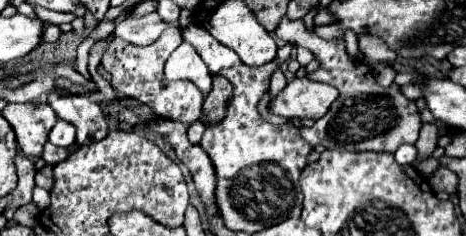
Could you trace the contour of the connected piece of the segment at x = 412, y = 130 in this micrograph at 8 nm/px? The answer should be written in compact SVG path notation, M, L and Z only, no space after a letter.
M283 16L277 24L277 30L275 30L277 38L281 38L283 42L287 44L293 44L293 46L303 46L307 50L313 52L313 58L319 62L319 70L315 70L313 74L309 74L311 80L315 82L325 82L325 84L331 84L339 90L339 98L333 102L331 110L327 112L327 116L323 116L321 120L317 120L311 128L299 128L301 130L301 136L317 146L325 146L327 150L373 150L373 152L395 152L401 144L415 144L417 138L419 138L419 130L421 130L421 120L419 120L419 112L417 112L417 106L413 100L407 100L401 92L401 88L397 84L391 84L389 88L383 88L375 82L375 76L371 72L371 68L365 64L365 62L359 62L353 60L349 54L347 54L347 48L345 48L345 40L323 40L319 38L317 34L309 32L307 26L303 24L303 20L289 20L287 16Z

